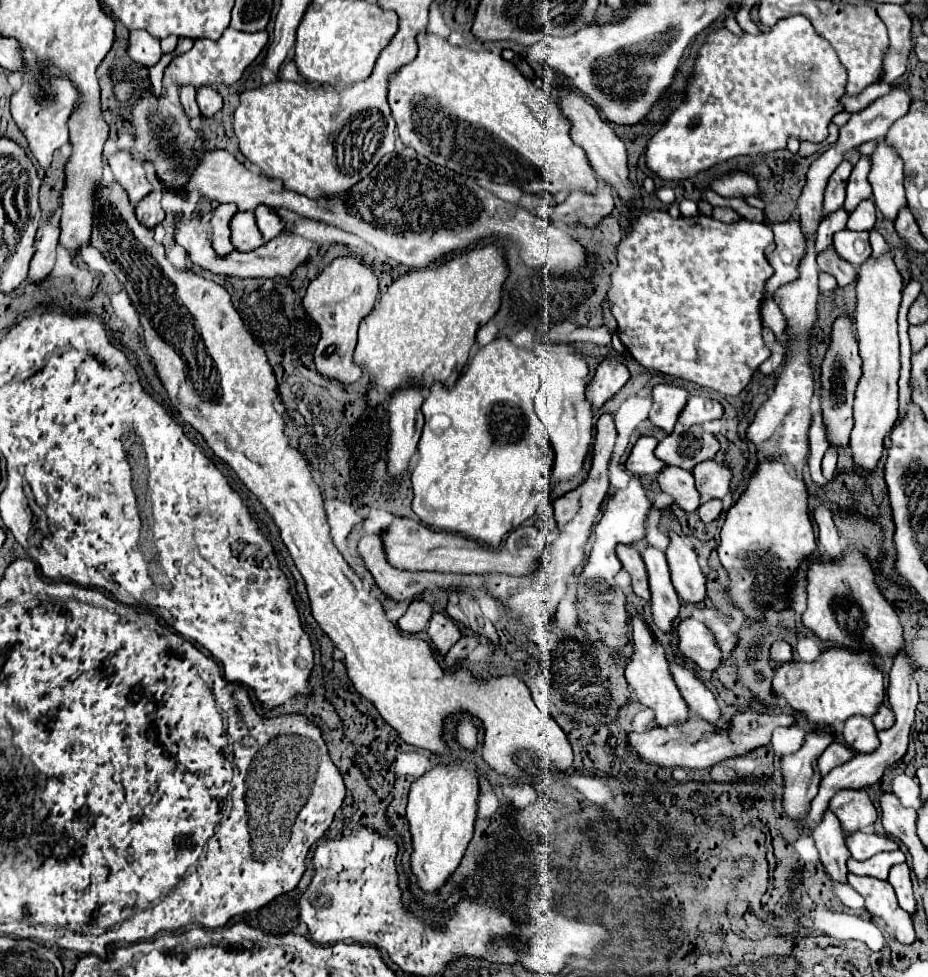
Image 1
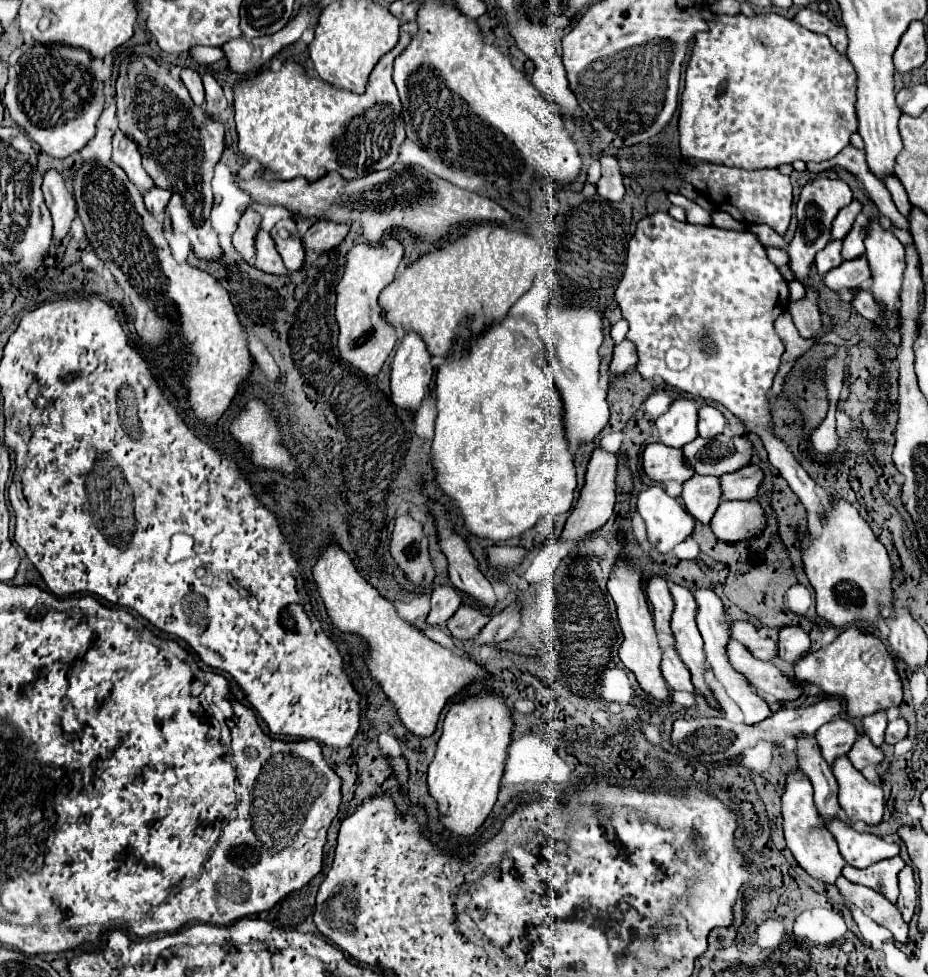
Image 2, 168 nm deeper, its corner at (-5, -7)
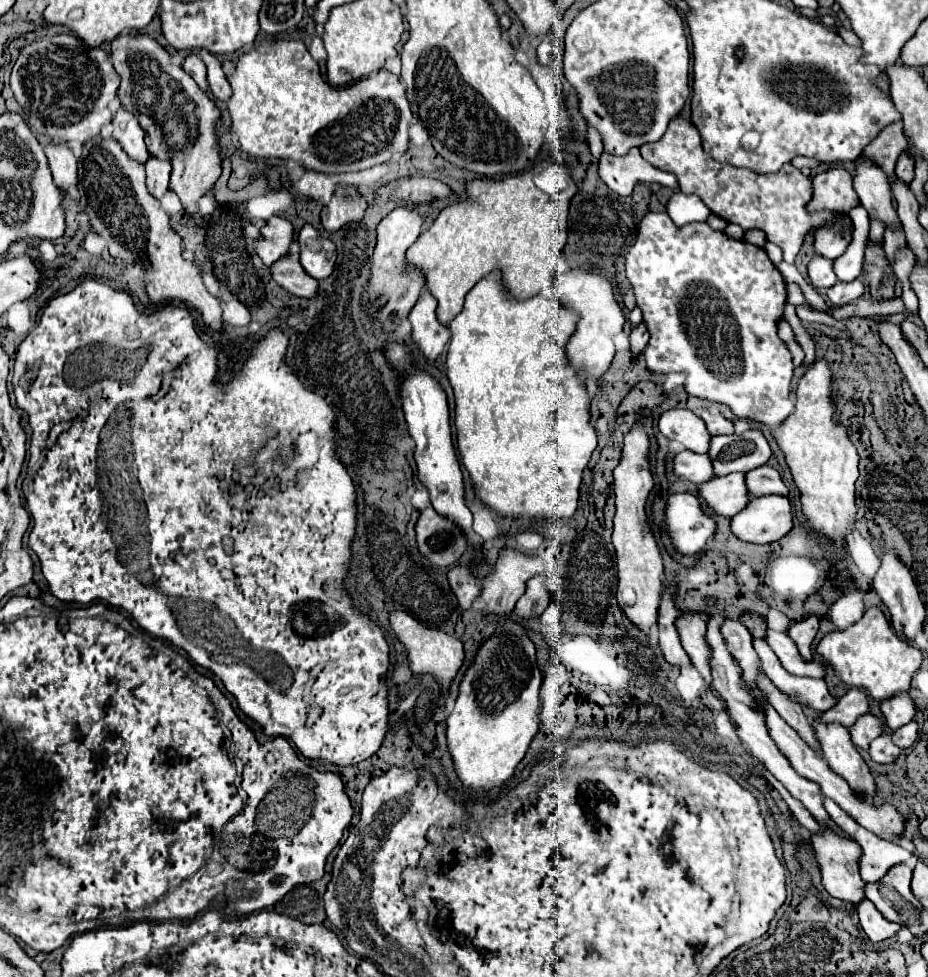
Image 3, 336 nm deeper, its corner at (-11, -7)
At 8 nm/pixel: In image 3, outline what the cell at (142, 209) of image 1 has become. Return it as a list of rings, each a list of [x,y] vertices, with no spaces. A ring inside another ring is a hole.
[[[154,155],[148,157],[146,161],[146,185],[148,185],[148,191],[160,199],[166,189],[168,189],[168,181],[170,181],[170,161],[168,159],[158,159]]]

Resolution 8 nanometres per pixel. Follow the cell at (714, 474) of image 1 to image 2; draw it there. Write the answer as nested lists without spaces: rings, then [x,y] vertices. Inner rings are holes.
[[[746,465],[734,473],[720,475],[720,489],[722,501],[746,501],[754,499],[758,485],[762,481],[762,471],[756,465]]]

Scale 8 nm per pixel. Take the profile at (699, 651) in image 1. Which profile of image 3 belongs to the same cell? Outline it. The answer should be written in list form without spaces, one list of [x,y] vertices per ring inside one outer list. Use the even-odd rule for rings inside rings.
[[[754,639],[754,649],[762,661],[762,671],[766,671],[768,679],[786,695],[796,699],[802,705],[808,705],[814,711],[828,711],[836,705],[836,699],[830,695],[826,683],[822,679],[812,677],[798,677],[788,673],[774,651],[768,647],[766,641]]]

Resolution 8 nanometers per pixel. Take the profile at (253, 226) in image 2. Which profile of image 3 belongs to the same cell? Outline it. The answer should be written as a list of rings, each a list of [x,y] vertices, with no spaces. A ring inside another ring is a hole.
[[[272,217],[260,233],[262,237],[258,239],[256,251],[264,261],[264,265],[272,267],[272,263],[290,253],[290,245],[294,241],[294,227],[288,219]]]

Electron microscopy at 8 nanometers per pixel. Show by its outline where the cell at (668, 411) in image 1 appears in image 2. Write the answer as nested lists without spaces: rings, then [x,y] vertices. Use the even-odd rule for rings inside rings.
[[[690,399],[672,401],[670,409],[656,419],[656,429],[660,433],[660,441],[668,447],[682,449],[686,443],[698,437],[698,407]]]

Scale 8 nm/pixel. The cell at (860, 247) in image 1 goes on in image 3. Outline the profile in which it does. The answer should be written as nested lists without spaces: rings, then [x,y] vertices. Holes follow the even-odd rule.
[[[856,279],[854,283],[836,283],[826,291],[826,297],[832,307],[842,307],[846,303],[852,303],[862,295],[864,295],[864,285],[860,279]]]

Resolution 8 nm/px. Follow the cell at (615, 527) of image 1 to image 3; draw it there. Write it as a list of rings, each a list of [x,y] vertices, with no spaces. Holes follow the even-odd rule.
[[[692,493],[670,495],[666,529],[682,555],[696,555],[716,533],[716,521],[704,511],[702,499]]]

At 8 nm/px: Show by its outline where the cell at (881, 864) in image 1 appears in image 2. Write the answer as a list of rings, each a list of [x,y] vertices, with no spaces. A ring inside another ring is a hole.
[[[900,855],[884,859],[880,863],[874,863],[868,869],[856,869],[852,865],[846,865],[842,875],[852,881],[852,883],[860,883],[866,887],[872,887],[874,891],[884,893],[892,903],[896,903],[898,897],[898,879],[896,875],[900,873],[900,869],[904,867],[904,859]]]

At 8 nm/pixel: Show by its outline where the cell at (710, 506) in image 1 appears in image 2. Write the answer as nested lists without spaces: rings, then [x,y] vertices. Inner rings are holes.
[[[722,501],[710,521],[714,535],[722,541],[754,539],[764,525],[764,511],[756,501]]]

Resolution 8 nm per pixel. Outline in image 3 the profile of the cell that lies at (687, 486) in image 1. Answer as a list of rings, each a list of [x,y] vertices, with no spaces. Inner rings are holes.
[[[728,473],[724,477],[714,477],[710,483],[700,485],[700,497],[724,517],[732,517],[746,509],[750,503],[750,493],[746,487],[744,473]]]

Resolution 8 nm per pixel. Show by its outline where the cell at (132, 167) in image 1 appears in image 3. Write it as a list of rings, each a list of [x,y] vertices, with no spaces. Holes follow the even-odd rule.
[[[118,109],[118,113],[112,119],[114,133],[112,137],[122,143],[122,149],[132,157],[138,159],[140,163],[146,163],[148,159],[148,149],[144,145],[144,131],[138,123],[138,117],[126,109]]]

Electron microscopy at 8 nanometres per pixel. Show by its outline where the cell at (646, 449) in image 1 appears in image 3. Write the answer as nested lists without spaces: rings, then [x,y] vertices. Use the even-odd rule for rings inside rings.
[[[682,451],[674,459],[674,473],[692,483],[706,483],[714,475],[712,459],[708,455],[698,455],[692,451]]]

